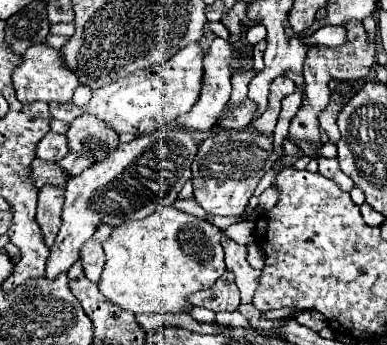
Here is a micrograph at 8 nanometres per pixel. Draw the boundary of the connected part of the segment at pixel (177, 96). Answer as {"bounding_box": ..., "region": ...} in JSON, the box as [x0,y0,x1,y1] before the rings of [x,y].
{"bounding_box":[50,44,204,136],"region":[[[188,44],[180,52],[176,52],[164,64],[154,68],[136,70],[134,74],[116,80],[104,88],[94,90],[90,104],[82,110],[76,104],[50,104],[50,112],[56,120],[70,124],[74,118],[82,114],[92,114],[102,120],[114,132],[130,132],[134,136],[150,134],[160,126],[174,122],[178,116],[186,114],[198,100],[204,84],[204,68],[202,68],[202,48],[198,44]]]}

